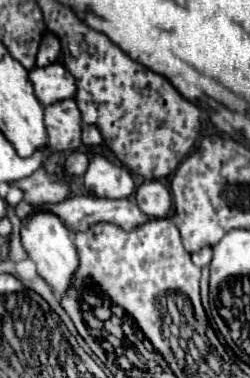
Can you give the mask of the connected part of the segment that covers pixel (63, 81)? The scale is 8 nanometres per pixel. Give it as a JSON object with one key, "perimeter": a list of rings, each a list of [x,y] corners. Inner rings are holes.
{"perimeter":[[[59,62],[49,64],[47,68],[33,68],[29,76],[35,88],[35,96],[37,100],[41,100],[43,106],[51,106],[61,100],[73,98],[77,92],[75,78]]]}

